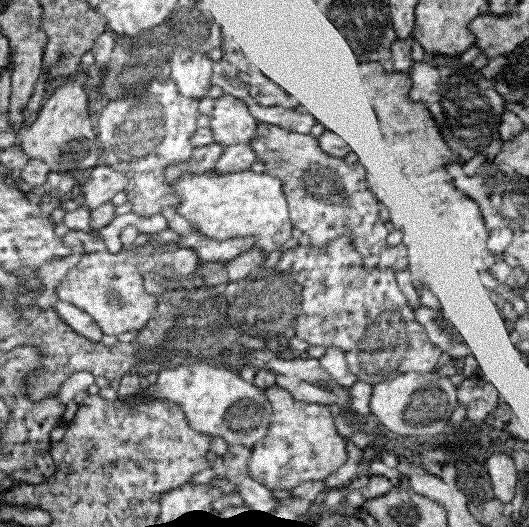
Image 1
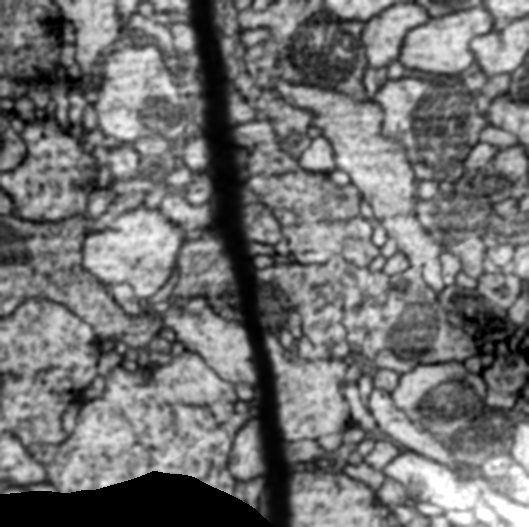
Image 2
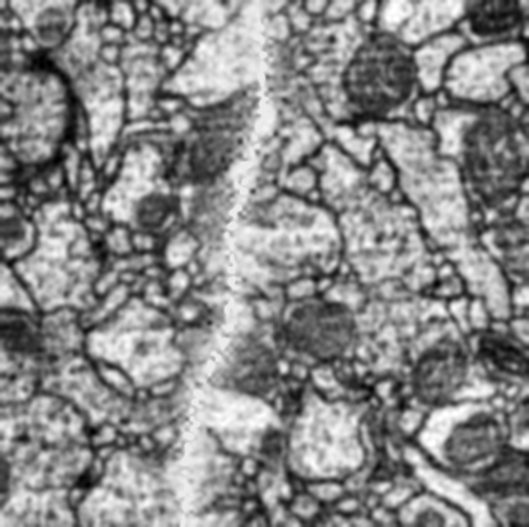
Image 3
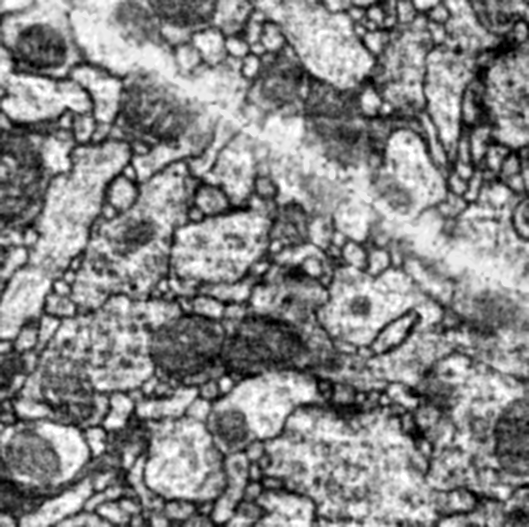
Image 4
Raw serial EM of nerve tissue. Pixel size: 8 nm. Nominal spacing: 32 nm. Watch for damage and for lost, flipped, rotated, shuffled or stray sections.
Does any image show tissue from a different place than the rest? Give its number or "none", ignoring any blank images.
none

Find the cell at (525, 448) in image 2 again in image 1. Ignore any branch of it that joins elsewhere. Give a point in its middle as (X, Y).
(503, 471)

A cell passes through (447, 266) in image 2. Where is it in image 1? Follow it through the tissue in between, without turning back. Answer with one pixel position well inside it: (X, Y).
(430, 300)

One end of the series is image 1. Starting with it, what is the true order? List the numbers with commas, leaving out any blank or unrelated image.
1, 4, 3, 2

